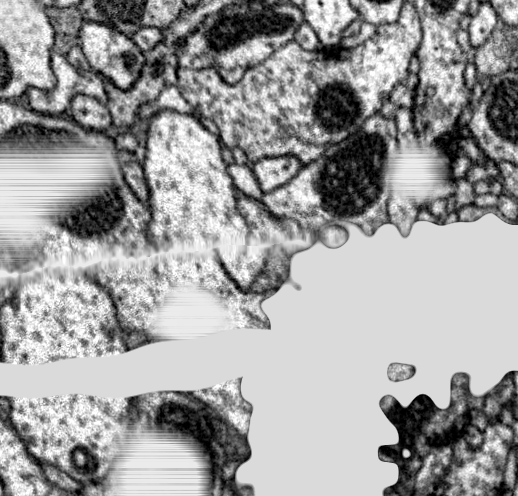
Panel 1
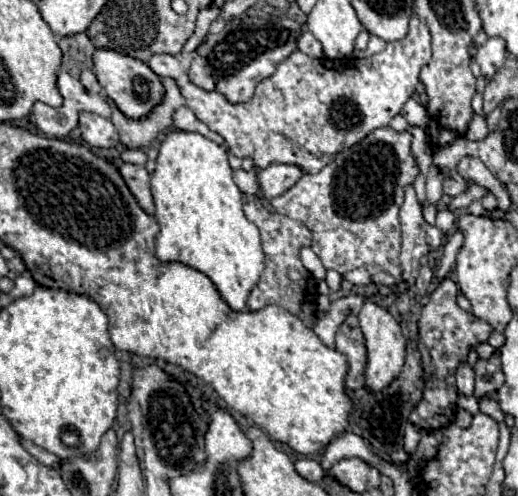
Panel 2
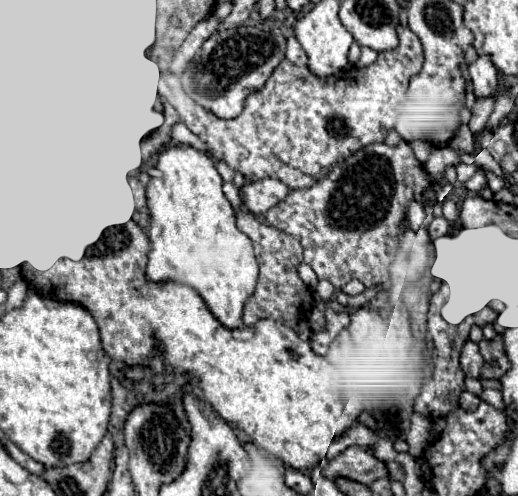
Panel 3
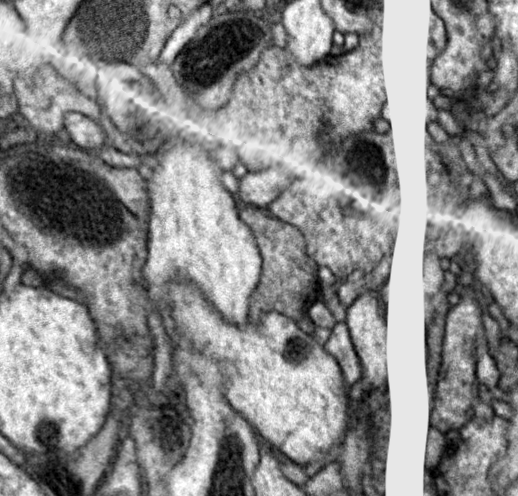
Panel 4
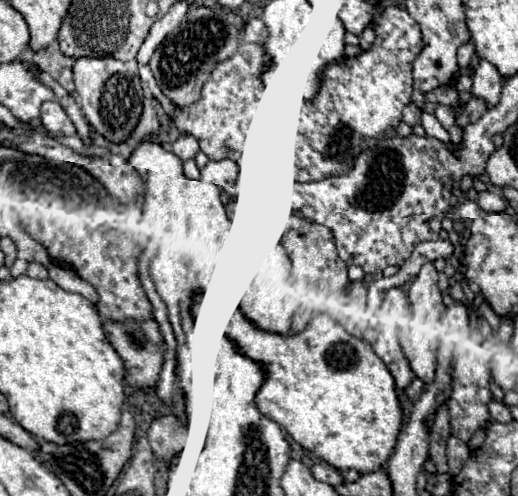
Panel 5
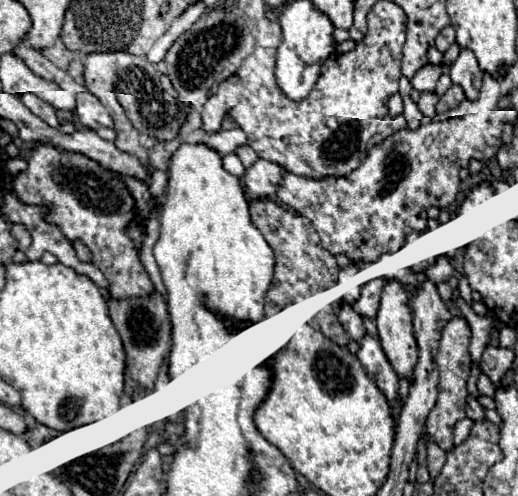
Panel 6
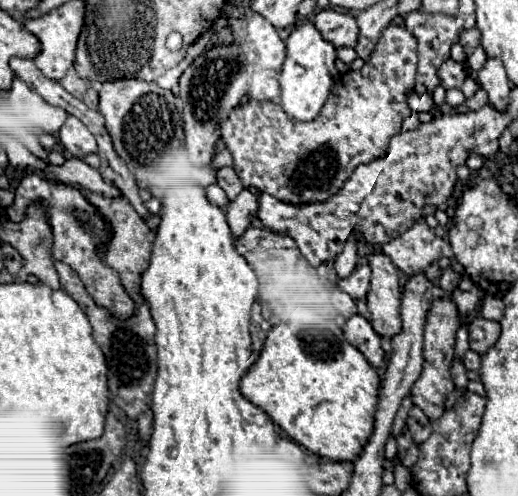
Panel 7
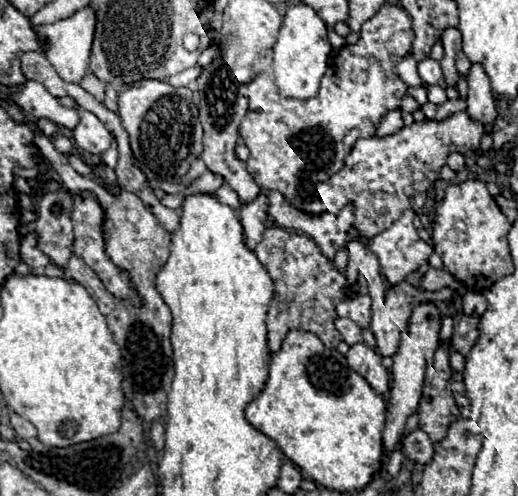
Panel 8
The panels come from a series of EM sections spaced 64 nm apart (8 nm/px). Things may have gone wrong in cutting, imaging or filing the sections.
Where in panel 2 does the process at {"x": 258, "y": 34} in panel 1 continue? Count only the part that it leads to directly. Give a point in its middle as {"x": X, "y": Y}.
{"x": 235, "y": 60}

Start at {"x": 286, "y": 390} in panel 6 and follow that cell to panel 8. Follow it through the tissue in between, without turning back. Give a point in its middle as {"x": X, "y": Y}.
{"x": 315, "y": 408}

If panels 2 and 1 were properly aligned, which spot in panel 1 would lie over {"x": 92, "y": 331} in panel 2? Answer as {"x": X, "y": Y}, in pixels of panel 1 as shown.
{"x": 99, "y": 314}

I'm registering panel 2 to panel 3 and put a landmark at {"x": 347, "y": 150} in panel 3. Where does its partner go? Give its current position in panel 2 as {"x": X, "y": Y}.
{"x": 354, "y": 138}

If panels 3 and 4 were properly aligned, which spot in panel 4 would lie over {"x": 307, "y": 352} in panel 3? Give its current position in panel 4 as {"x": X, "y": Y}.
{"x": 306, "y": 344}

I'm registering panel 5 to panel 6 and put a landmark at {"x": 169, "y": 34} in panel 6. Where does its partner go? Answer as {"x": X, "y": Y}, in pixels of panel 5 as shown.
{"x": 153, "y": 39}

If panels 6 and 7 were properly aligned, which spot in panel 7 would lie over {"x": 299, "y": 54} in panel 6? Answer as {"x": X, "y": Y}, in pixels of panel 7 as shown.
{"x": 308, "y": 72}

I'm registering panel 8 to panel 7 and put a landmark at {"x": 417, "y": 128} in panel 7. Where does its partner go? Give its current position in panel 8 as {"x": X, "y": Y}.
{"x": 400, "y": 129}

